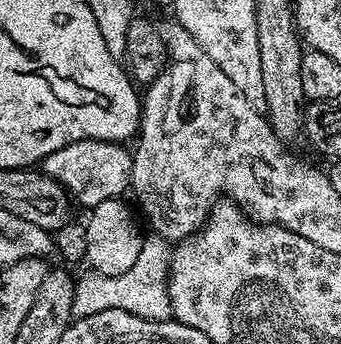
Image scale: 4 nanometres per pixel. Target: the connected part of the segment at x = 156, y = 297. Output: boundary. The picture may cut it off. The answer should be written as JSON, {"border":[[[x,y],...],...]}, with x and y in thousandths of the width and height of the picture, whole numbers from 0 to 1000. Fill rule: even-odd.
{"border":[[[437,683],[428,686],[419,730],[408,730],[408,753],[396,753],[396,776],[384,776],[384,788],[361,788],[361,799],[302,799],[249,788],[240,805],[223,808],[217,924],[290,916],[290,904],[358,898],[419,927],[499,930],[507,922],[507,881],[496,866],[499,744],[499,703],[463,683]]]}

